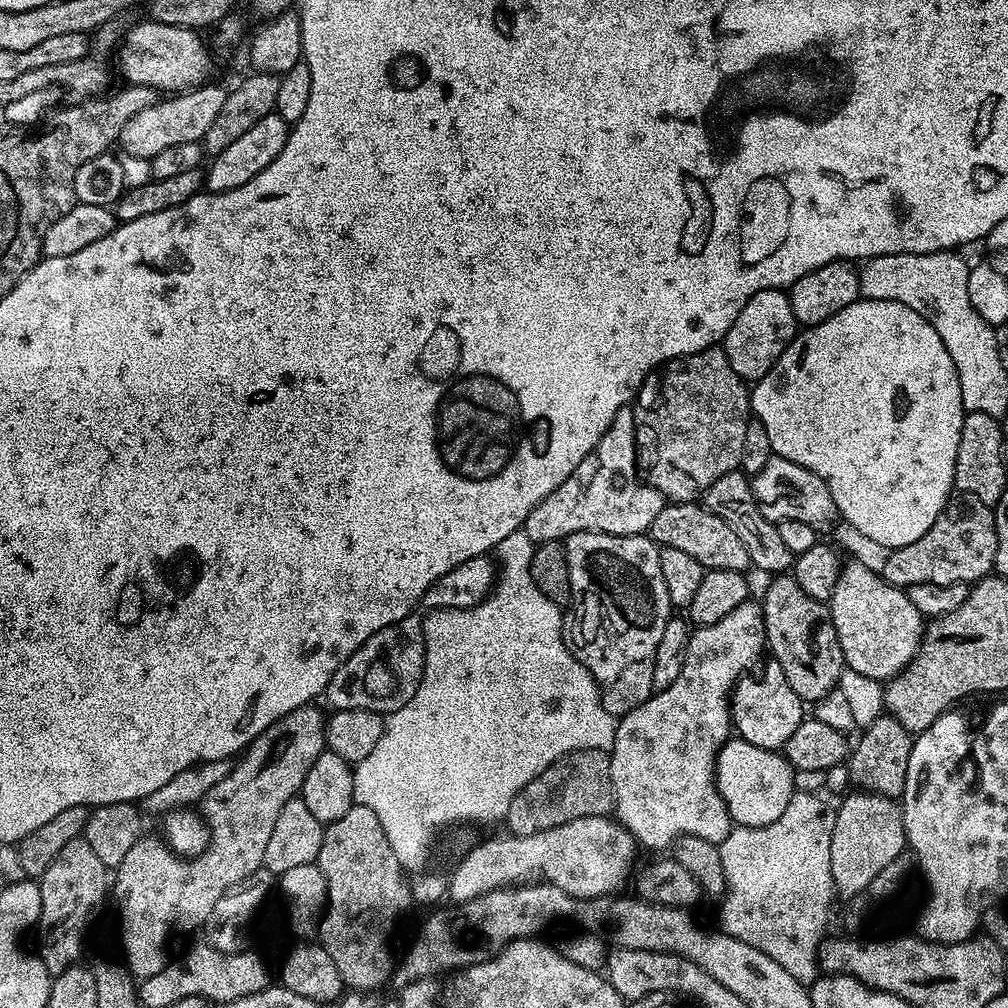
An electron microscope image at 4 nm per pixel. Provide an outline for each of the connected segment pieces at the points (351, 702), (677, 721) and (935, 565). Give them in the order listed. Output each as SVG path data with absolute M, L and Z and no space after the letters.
M413 614L378 630L330 678L326 700L329 700L335 711L342 710L370 710L387 714L397 712L418 690L424 673L424 659L426 646L424 645L424 626L419 615Z
M749 598L746 602L742 602L742 606L738 606L738 610L730 610L730 614L726 614L726 618L714 622L710 626L699 626L691 633L688 645L685 648L685 658L682 662L682 668L678 673L678 678L670 683L670 686L661 692L653 691L646 702L642 702L642 706L638 706L634 710L630 710L616 725L616 733L614 734L614 746L610 749L608 765L610 766L610 782L612 783L612 803L614 805L614 816L621 828L632 835L632 839L636 841L641 849L644 848L664 848L671 846L680 836L693 836L694 838L702 838L706 842L719 846L727 838L733 830L732 820L728 817L726 806L720 798L720 794L714 785L714 767L716 763L716 753L720 751L720 745L730 736L730 712L726 707L726 697L729 695L730 689L735 685L741 676L751 673L752 667L756 664L756 659L763 653L766 648L764 638L764 610L759 603L755 604L755 599Z
M960 494L949 499L934 526L930 526L918 542L893 548L885 555L888 557L884 560L884 570L882 568L884 583L906 590L919 584L950 586L954 582L962 582L971 585L984 579L993 571L996 562L996 531L992 513L991 507L974 496Z

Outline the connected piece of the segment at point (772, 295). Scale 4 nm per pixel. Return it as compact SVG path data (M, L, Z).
M779 288L758 290L758 294L754 294L746 306L742 306L742 314L734 318L734 326L730 326L724 336L722 347L736 373L746 382L755 382L776 365L788 343L797 335L798 325L787 291Z

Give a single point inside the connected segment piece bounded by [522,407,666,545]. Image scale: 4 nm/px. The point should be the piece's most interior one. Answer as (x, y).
(604, 495)

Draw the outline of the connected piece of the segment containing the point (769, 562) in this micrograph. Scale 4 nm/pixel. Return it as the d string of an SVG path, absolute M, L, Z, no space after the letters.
M743 471L722 474L722 478L714 482L714 486L704 491L702 503L709 511L718 514L718 518L722 518L722 522L726 522L726 526L730 526L730 530L738 534L738 538L742 538L742 546L746 546L748 562L753 569L761 568L764 572L772 572L768 574L784 574L791 569L794 551L784 541L783 534L776 529L779 527L758 510L751 479Z

